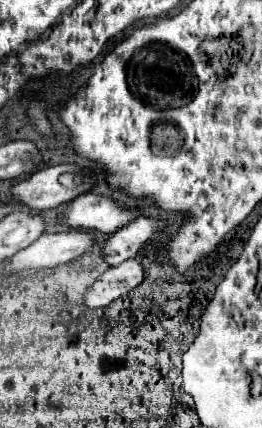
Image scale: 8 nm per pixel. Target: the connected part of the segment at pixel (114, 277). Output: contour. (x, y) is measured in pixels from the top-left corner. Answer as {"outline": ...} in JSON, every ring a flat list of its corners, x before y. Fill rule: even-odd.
{"outline":[[127,260,115,268,109,268,87,292,85,304,89,308,103,308,117,300,119,296,129,294,145,278,145,270,139,260]]}

